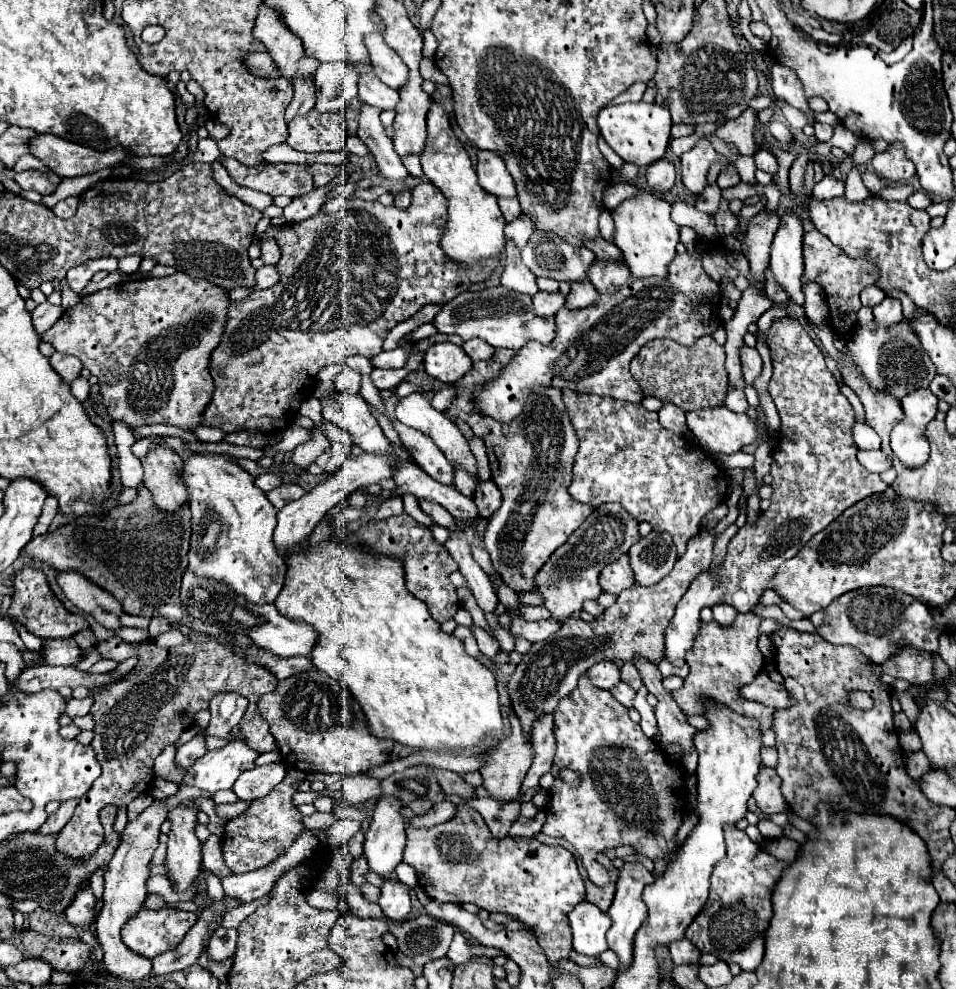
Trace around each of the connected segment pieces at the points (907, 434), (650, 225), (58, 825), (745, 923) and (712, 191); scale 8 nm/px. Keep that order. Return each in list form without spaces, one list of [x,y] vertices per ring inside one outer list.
[[[930,388],[914,390],[914,394],[906,394],[906,398],[902,398],[906,418],[890,434],[892,451],[902,460],[902,464],[922,466],[928,460],[930,446],[924,438],[924,430],[936,416],[936,404],[938,398]]]
[[[650,192],[638,194],[638,198],[628,198],[612,210],[614,218],[614,244],[622,250],[630,272],[636,278],[666,278],[668,264],[674,260],[678,240],[678,226],[670,218],[670,204]]]
[[[70,800],[70,802],[62,802],[60,808],[48,816],[48,820],[42,824],[42,828],[38,830],[40,834],[56,834],[62,830],[62,826],[66,826],[66,822],[72,818],[76,806],[78,806],[80,800]]]
[[[726,826],[726,858],[714,866],[708,902],[688,926],[686,938],[694,942],[694,946],[700,946],[700,950],[710,952],[706,946],[712,946],[712,954],[720,960],[738,962],[742,970],[754,972],[764,956],[762,932],[766,932],[772,918],[770,894],[786,866],[786,862],[764,852],[736,826]]]
[[[714,183],[708,185],[695,201],[695,207],[702,211],[712,214],[718,210],[718,200],[720,200],[720,188]]]

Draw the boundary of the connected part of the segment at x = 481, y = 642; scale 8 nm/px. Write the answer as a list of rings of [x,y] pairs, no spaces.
[[[472,624],[471,629],[476,637],[480,651],[489,658],[494,657],[500,649],[498,642],[485,630],[478,628],[475,624]]]

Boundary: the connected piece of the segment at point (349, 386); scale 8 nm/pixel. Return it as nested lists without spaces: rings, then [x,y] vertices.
[[[344,366],[342,372],[336,376],[336,388],[356,394],[360,390],[360,374],[350,366]]]

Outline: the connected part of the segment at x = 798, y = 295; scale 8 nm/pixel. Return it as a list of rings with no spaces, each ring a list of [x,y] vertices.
[[[788,210],[780,218],[780,228],[774,234],[772,242],[772,256],[770,256],[770,270],[776,278],[776,282],[788,292],[790,300],[794,300],[798,306],[804,304],[804,292],[802,292],[802,222],[800,218]]]

